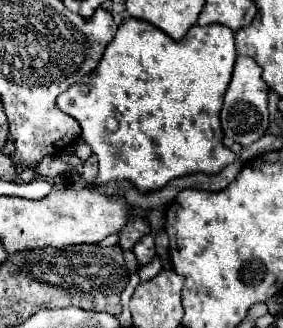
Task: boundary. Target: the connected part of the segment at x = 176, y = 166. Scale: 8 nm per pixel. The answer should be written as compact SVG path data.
M127 18L119 26L113 42L107 46L99 66L57 98L59 110L73 116L81 124L83 140L91 140L91 146L109 146L109 156L97 156L99 174L87 184L87 188L131 180L141 192L147 192L159 190L169 180L179 176L195 172L215 174L233 164L235 154L223 144L223 130L219 122L223 96L231 81L233 62L235 44L233 32L227 26L211 24L203 28L195 24L183 40L175 42L145 20Z

